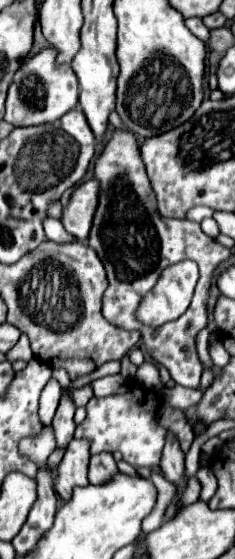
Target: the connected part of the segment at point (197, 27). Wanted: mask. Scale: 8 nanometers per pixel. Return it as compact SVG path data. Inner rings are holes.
M188 18L186 20L186 26L190 28L190 32L194 34L194 36L198 36L202 42L208 42L208 38L210 38L210 32L208 32L208 28L204 26L204 22L202 22L202 18Z

